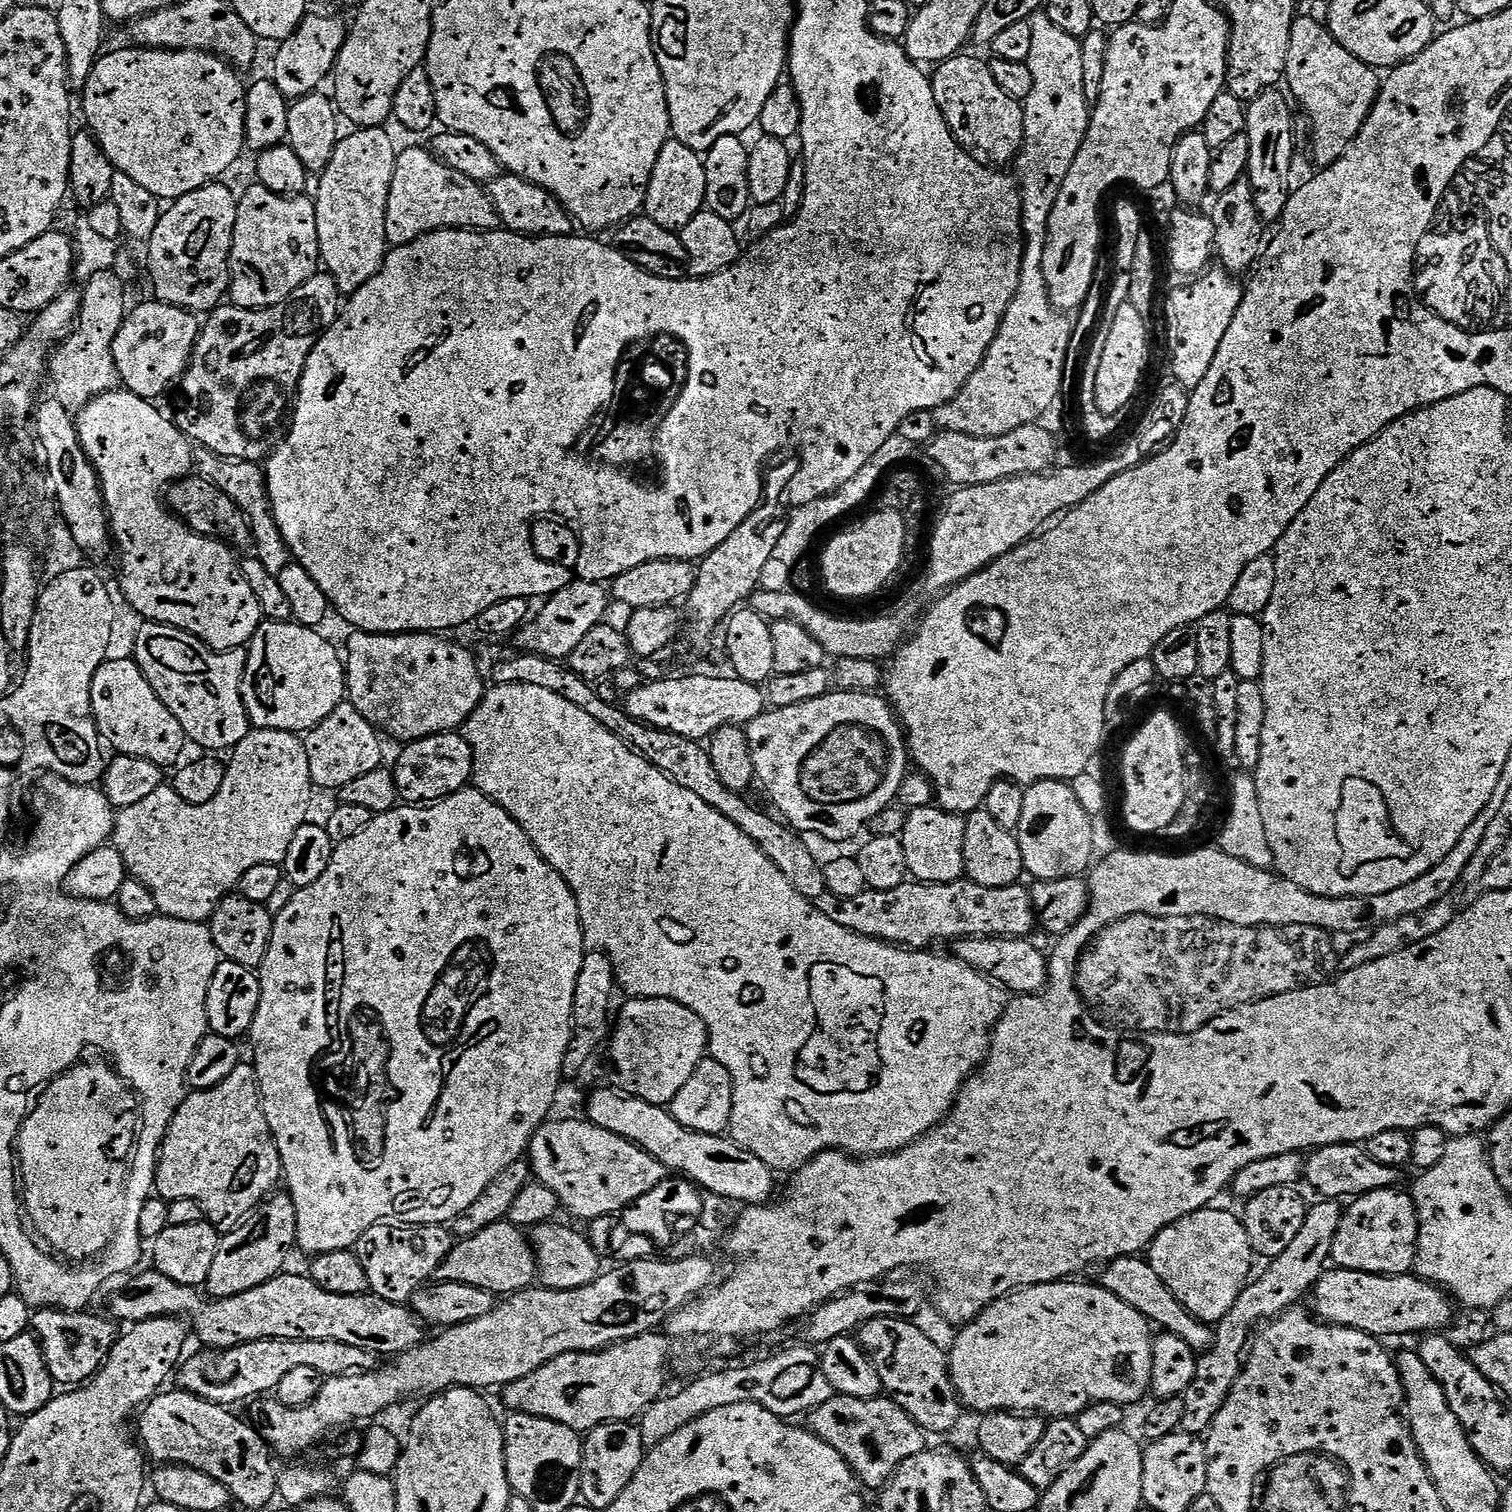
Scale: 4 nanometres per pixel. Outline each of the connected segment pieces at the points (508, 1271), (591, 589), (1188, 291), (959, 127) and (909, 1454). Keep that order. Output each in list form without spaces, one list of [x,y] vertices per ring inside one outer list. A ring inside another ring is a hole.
[[[501,1222],[486,1226],[486,1230],[482,1230],[477,1236],[461,1239],[442,1262],[439,1279],[478,1286],[493,1294],[511,1294],[533,1287],[538,1280],[537,1255],[533,1241],[523,1234],[525,1233],[512,1223]]]
[[[573,580],[555,596],[543,601],[540,613],[533,615],[519,632],[515,633],[519,647],[526,652],[536,652],[551,660],[567,661],[572,651],[590,630],[605,619],[610,605],[610,592],[603,583],[594,580]],[[536,616],[536,617],[535,617]]]
[[[1212,266],[1195,277],[1185,288],[1176,288],[1164,304],[1164,316],[1168,319],[1168,348],[1172,351],[1172,372],[1175,383],[1186,389],[1194,389],[1206,378],[1214,354],[1238,314],[1238,306],[1244,297],[1245,285],[1239,284],[1233,273],[1225,272],[1219,266]]]
[[[957,54],[935,65],[930,76],[934,102],[938,102],[942,118],[946,118],[964,151],[992,166],[1011,165],[1024,144],[1024,105],[1010,98],[1010,94],[1005,94],[1002,86],[994,82],[987,59],[964,55]]]
[[[834,1394],[830,1402],[822,1402],[822,1406],[807,1413],[806,1424],[822,1442],[834,1446],[834,1450],[842,1454],[865,1489],[883,1489],[907,1460],[926,1451],[924,1429],[892,1398],[867,1400]]]

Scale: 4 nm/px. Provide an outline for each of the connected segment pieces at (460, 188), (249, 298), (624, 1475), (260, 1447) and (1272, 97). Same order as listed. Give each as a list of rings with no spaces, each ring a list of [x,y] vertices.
[[[427,147],[408,148],[399,153],[386,202],[386,240],[389,245],[409,244],[427,232],[443,228],[470,228],[491,232],[501,227],[500,215],[487,187],[466,174],[458,174],[433,156]]]
[[[252,182],[252,185],[238,196],[232,253],[228,268],[232,271],[230,300],[239,308],[269,308],[294,294],[298,286],[315,276],[321,267],[319,250],[318,222],[316,221],[316,201],[307,195],[279,196],[265,184]]]
[[[635,1423],[603,1424],[592,1429],[584,1440],[584,1473],[580,1487],[583,1503],[590,1505],[594,1510],[609,1508],[620,1497],[622,1490],[626,1490],[626,1486],[640,1469],[645,1455],[644,1433]]]
[[[183,1390],[161,1391],[139,1413],[138,1440],[143,1451],[161,1465],[184,1464],[218,1479],[246,1508],[268,1507],[278,1496],[279,1469],[259,1431],[234,1416],[225,1405],[211,1403]]]
[[[1266,91],[1247,105],[1246,135],[1250,142],[1250,162],[1246,179],[1250,181],[1251,189],[1254,190],[1254,202],[1258,214],[1266,224],[1277,223],[1283,216],[1286,202],[1289,201],[1294,188],[1292,159],[1296,156],[1296,128],[1292,125],[1293,105],[1289,97],[1281,92]]]

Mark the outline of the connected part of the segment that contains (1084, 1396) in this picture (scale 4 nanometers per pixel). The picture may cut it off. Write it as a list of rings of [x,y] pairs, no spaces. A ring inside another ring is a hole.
[[[1061,1282],[1059,1284],[1035,1284],[1029,1288],[1021,1288],[1004,1296],[998,1302],[994,1302],[988,1309],[970,1324],[965,1324],[959,1329],[956,1341],[950,1347],[950,1367],[952,1381],[956,1386],[961,1401],[968,1404],[979,1414],[990,1412],[1023,1412],[1025,1414],[1039,1414],[1045,1418],[1075,1418],[1085,1412],[1091,1404],[1118,1404],[1129,1406],[1136,1404],[1144,1395],[1149,1395],[1154,1375],[1154,1333],[1153,1325],[1147,1319],[1134,1310],[1122,1298],[1110,1294],[1099,1283],[1076,1284],[1080,1282]]]

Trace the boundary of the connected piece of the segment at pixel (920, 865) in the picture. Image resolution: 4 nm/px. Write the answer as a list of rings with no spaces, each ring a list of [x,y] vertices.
[[[939,806],[913,808],[908,812],[902,833],[906,862],[913,881],[922,884],[949,884],[964,876],[966,819]]]

